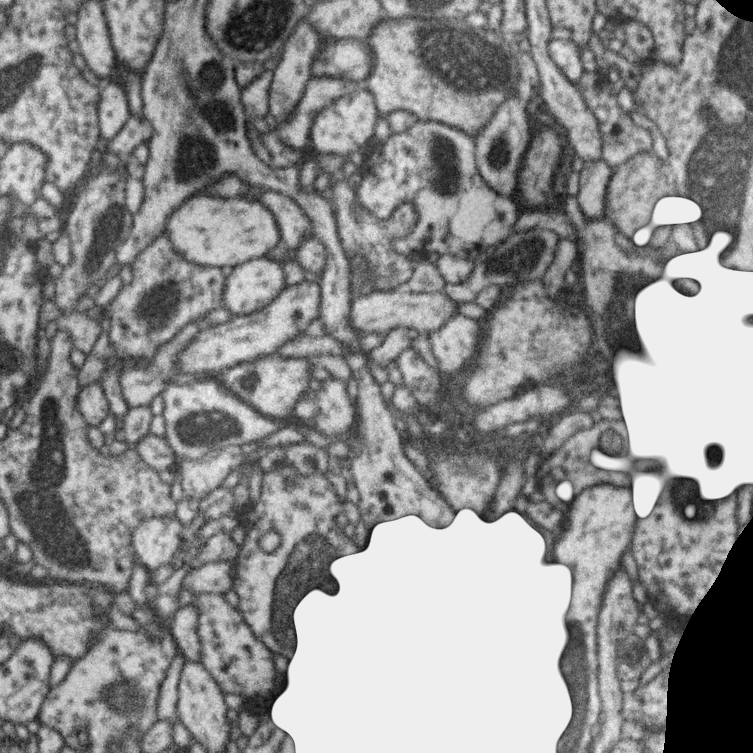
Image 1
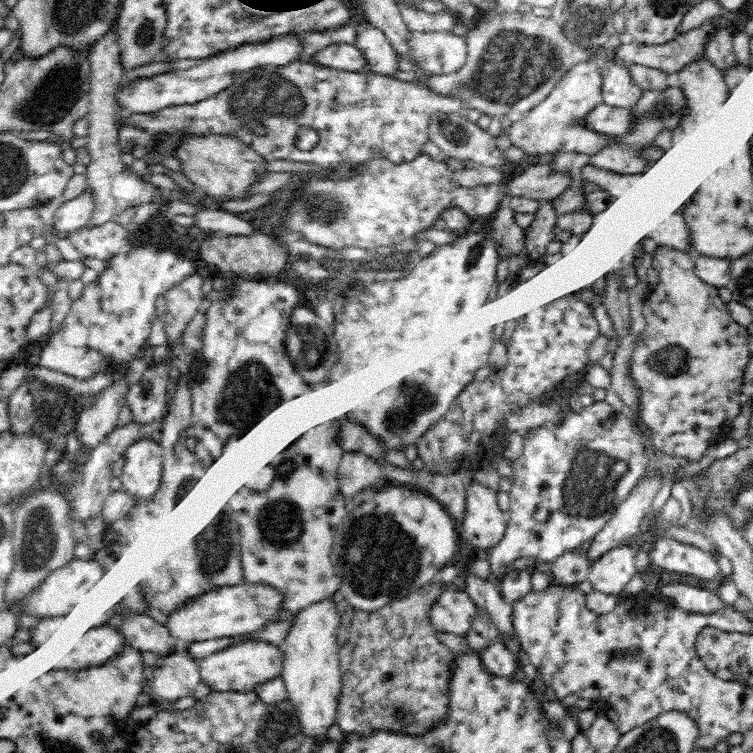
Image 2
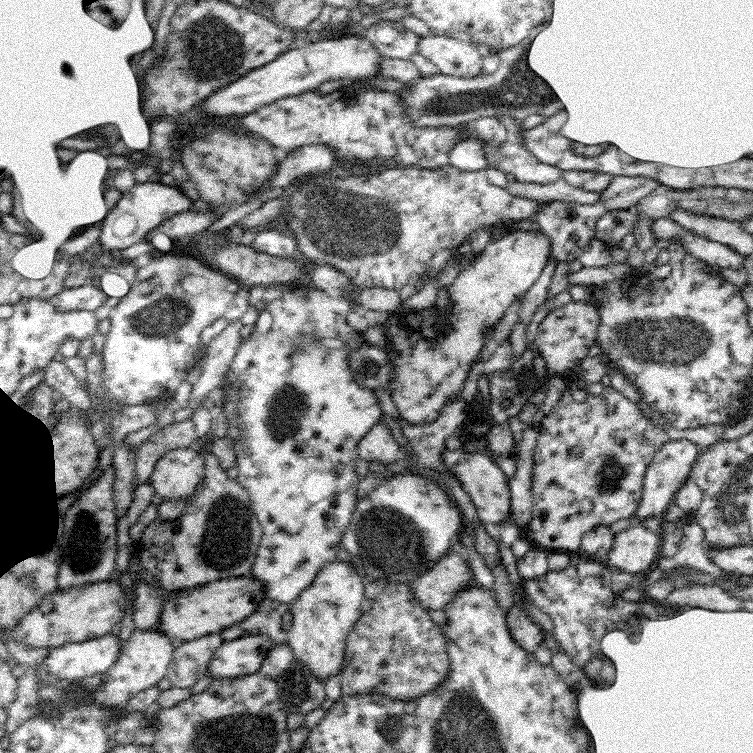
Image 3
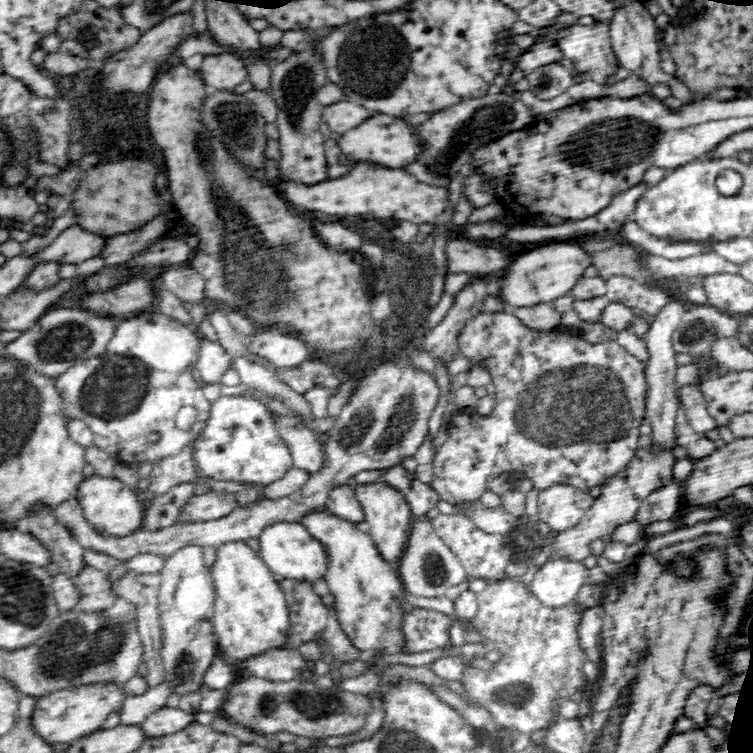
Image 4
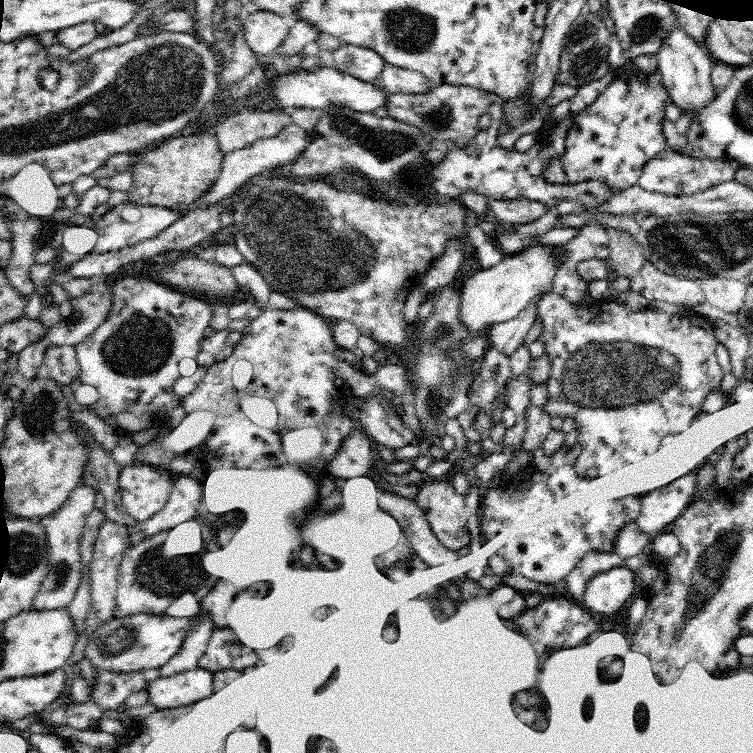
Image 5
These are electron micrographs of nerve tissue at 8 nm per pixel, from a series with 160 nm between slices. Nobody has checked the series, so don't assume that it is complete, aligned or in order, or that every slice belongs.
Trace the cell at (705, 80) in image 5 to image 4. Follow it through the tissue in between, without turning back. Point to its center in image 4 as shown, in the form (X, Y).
(633, 33)

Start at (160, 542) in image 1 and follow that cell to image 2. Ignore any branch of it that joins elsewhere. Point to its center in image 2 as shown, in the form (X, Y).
(611, 575)

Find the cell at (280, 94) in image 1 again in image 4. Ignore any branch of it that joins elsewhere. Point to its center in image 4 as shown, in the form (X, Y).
(22, 548)

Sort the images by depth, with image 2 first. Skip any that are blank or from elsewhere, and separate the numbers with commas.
2, 3, 5, 4, 1

